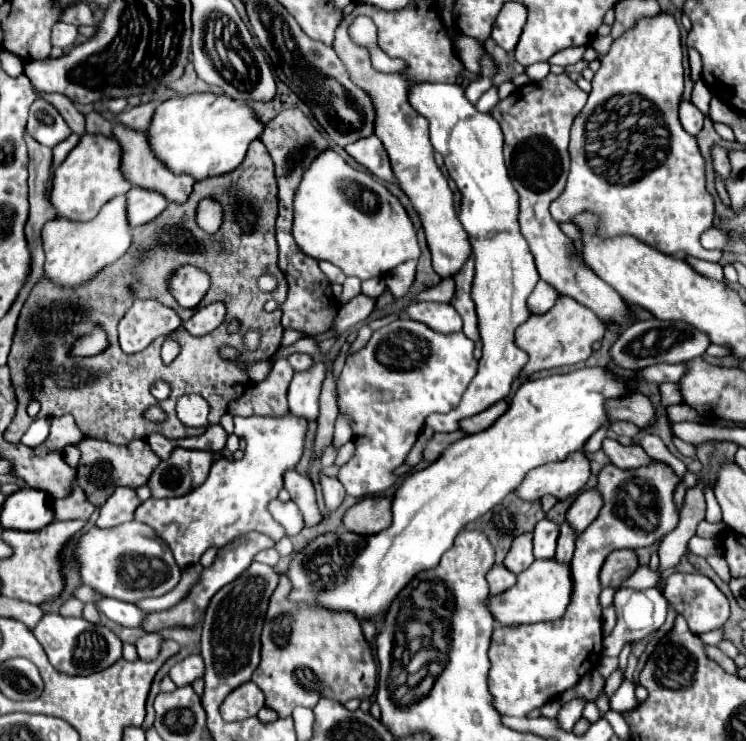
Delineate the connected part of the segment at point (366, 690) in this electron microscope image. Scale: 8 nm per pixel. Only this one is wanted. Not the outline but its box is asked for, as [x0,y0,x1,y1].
[252,575,376,717]

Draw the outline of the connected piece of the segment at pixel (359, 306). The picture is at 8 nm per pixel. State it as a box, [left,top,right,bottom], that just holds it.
[332,295,374,333]

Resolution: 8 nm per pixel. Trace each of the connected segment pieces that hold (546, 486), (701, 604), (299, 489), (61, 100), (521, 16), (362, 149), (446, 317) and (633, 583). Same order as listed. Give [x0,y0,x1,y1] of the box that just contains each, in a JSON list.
[[516,451,590,501],[664,573,730,635],[284,469,322,525],[42,93,86,137],[492,1,528,47],[344,135,394,181],[406,303,462,331],[622,567,660,589]]

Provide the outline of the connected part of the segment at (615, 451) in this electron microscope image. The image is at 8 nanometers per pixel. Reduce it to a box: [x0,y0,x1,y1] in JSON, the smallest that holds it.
[602,437,652,469]

